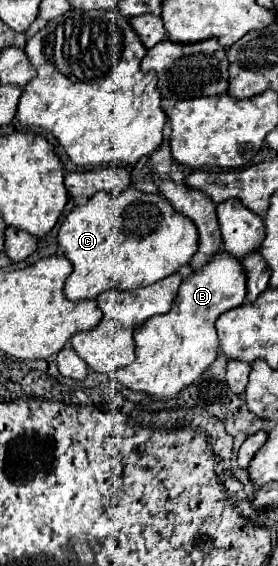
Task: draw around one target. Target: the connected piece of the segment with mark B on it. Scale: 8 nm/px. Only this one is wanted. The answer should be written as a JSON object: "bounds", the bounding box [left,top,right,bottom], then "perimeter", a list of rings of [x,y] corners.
{"bounds":[116,252,246,400],"perimeter":[[[218,252],[212,256],[212,260],[208,264],[204,264],[200,270],[194,270],[182,284],[178,290],[178,296],[172,304],[172,310],[168,314],[158,314],[148,318],[140,328],[136,328],[134,332],[134,342],[136,342],[136,360],[128,366],[120,366],[116,370],[118,380],[132,390],[140,390],[146,392],[158,400],[168,400],[172,396],[176,396],[182,388],[190,386],[196,378],[202,376],[202,372],[216,360],[218,354],[218,336],[216,336],[216,328],[214,322],[220,314],[238,308],[246,298],[246,276],[244,276],[244,268],[240,264],[238,258],[226,254],[226,252]]]}

